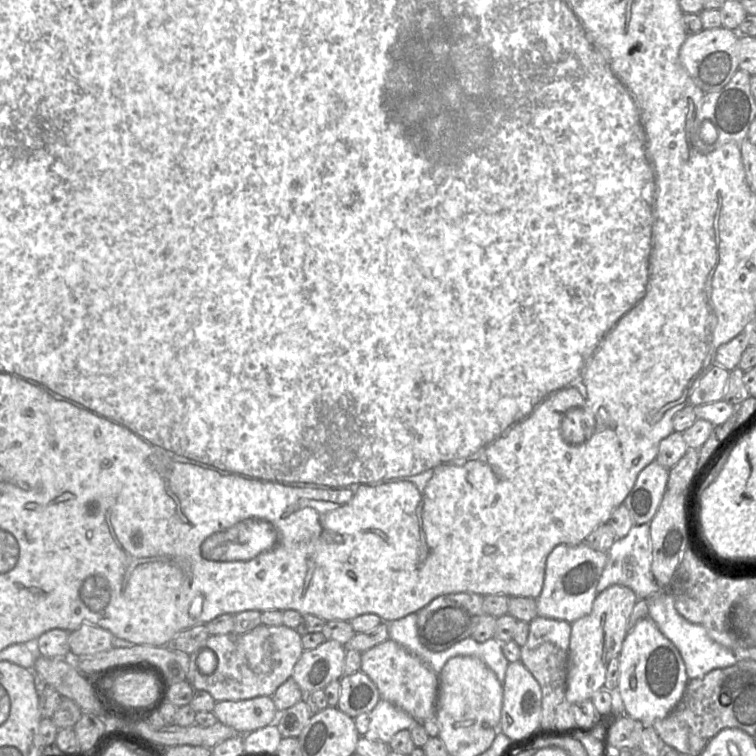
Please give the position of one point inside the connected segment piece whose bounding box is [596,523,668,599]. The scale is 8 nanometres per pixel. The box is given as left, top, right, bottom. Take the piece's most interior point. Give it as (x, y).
(629, 558)

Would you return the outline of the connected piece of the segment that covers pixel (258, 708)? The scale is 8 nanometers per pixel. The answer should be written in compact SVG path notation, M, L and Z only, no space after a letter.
M269 696L239 701L216 702L213 714L218 721L246 735L275 722L278 711Z

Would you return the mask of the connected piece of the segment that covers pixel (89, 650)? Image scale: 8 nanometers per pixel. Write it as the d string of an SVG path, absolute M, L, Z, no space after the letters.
M83 624L69 632L69 656L93 655L112 648L111 632L92 624Z

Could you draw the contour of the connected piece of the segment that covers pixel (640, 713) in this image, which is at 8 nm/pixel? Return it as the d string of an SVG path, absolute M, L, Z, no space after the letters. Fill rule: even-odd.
M644 617L626 634L618 657L617 690L624 714L641 721L644 726L651 726L656 719L665 717L675 707L688 683L680 652L650 617Z

